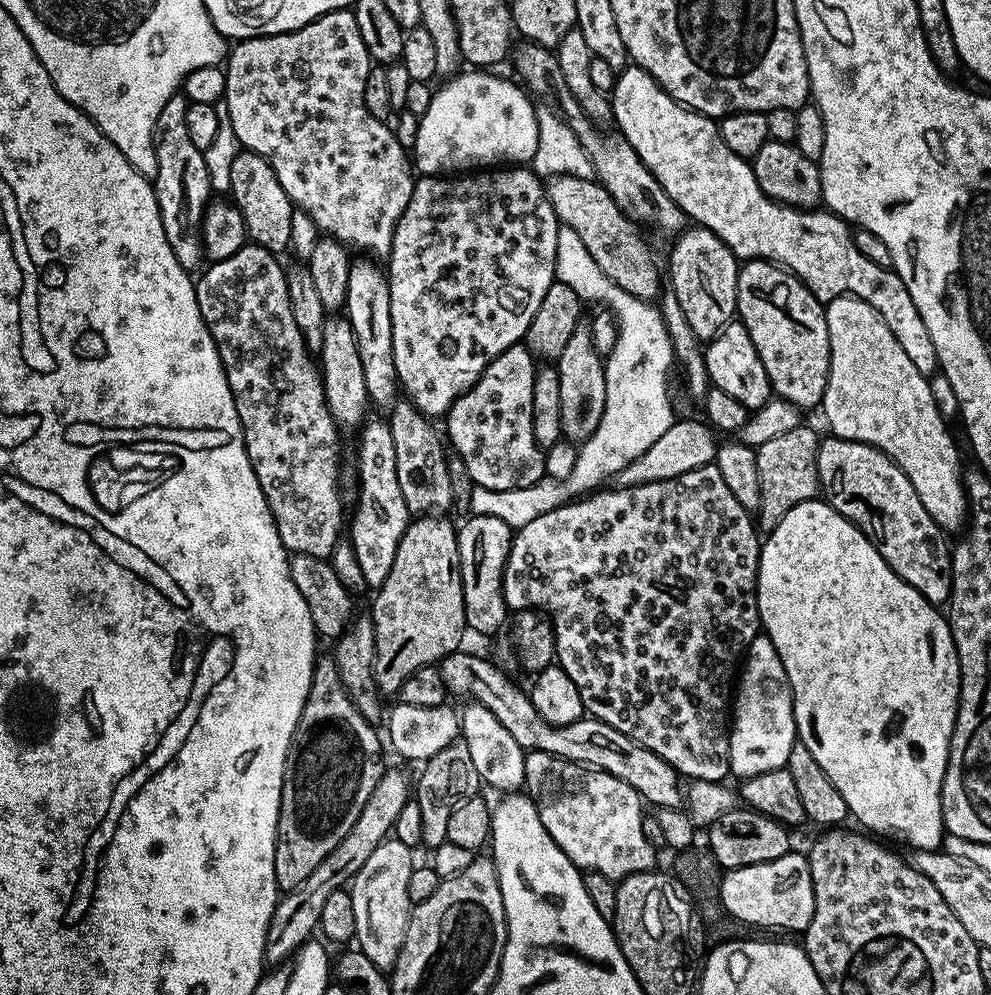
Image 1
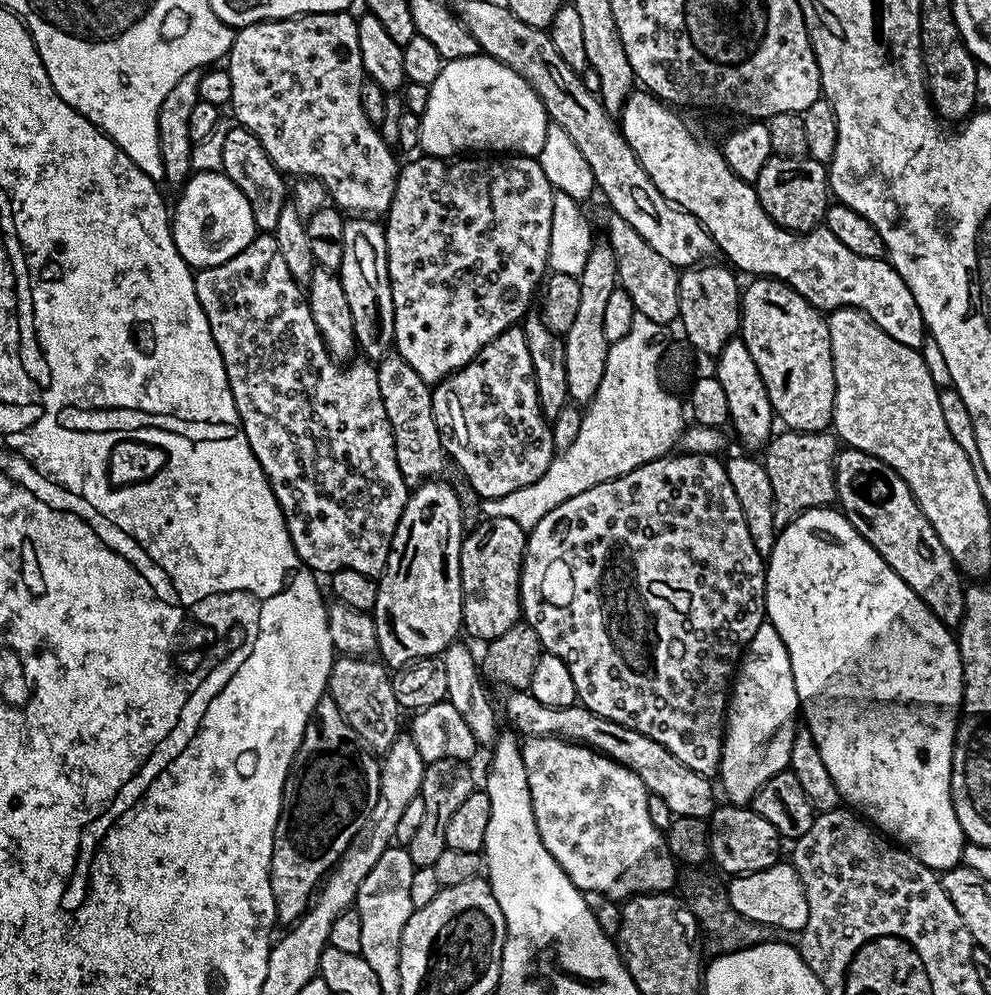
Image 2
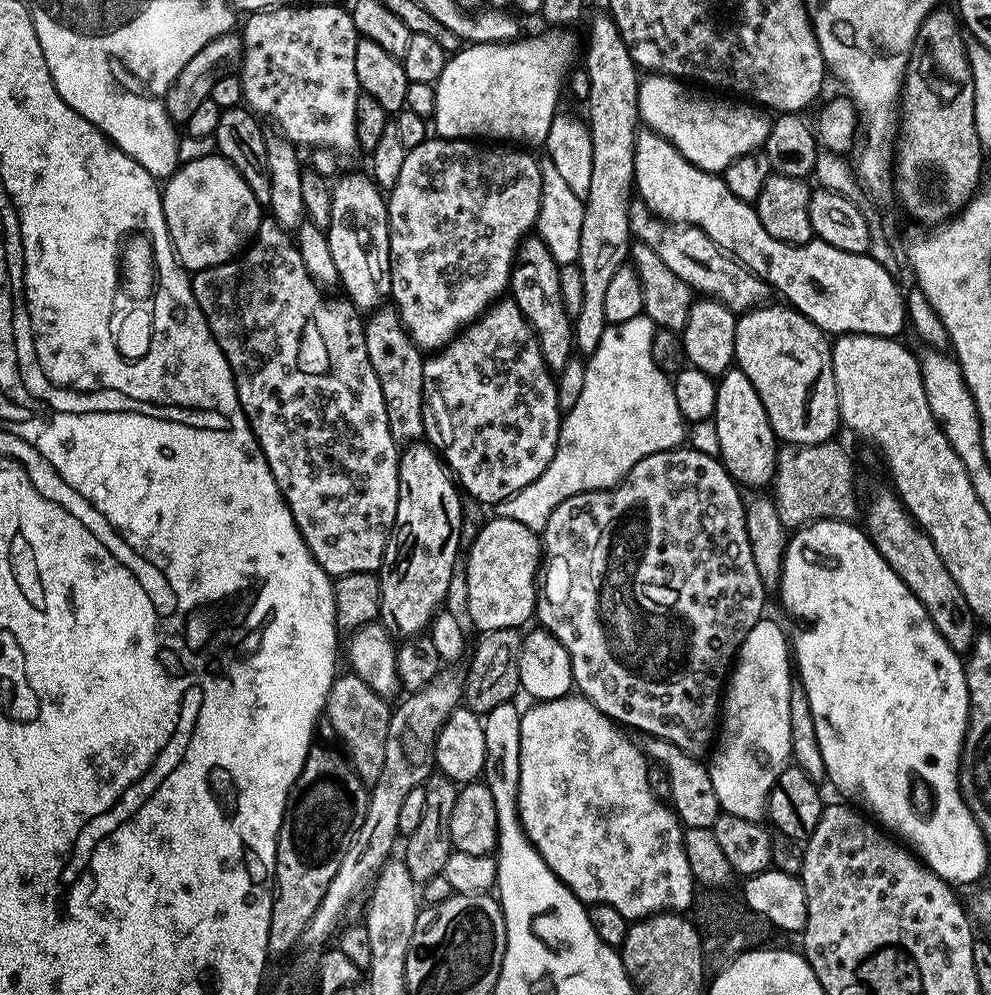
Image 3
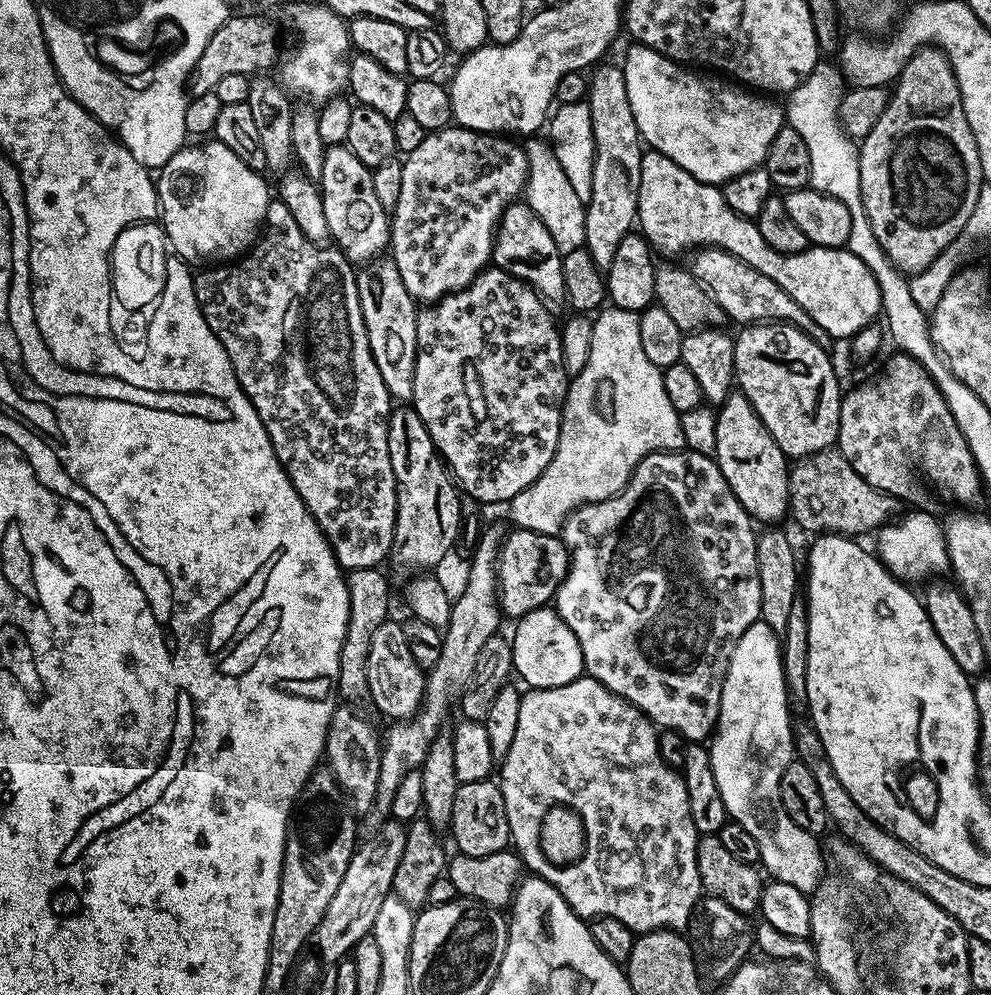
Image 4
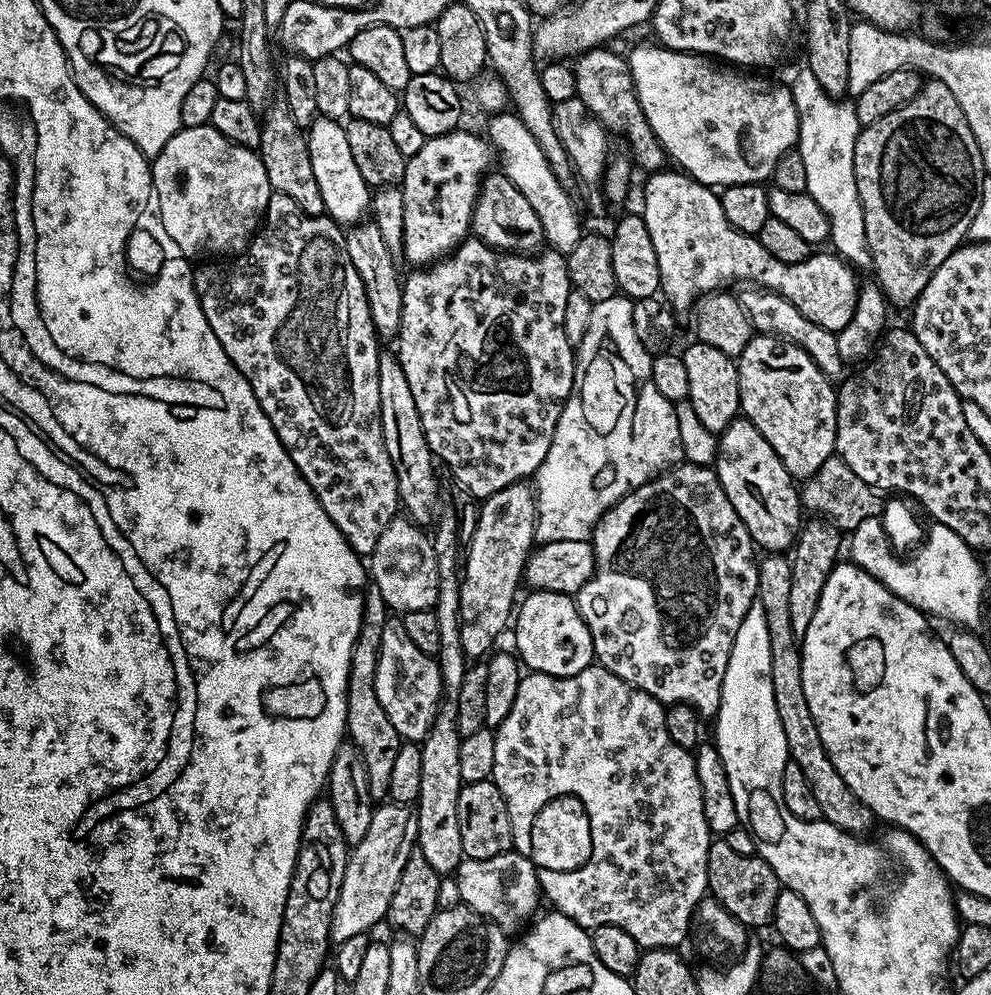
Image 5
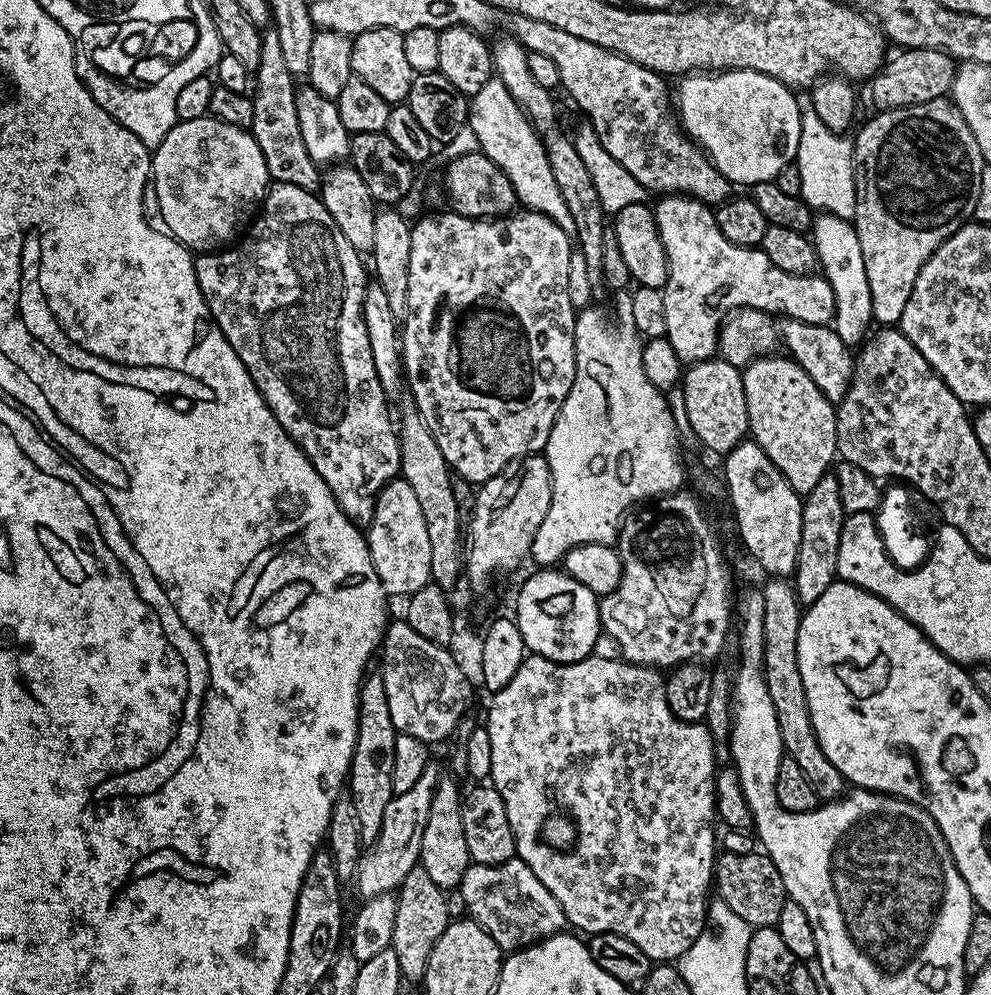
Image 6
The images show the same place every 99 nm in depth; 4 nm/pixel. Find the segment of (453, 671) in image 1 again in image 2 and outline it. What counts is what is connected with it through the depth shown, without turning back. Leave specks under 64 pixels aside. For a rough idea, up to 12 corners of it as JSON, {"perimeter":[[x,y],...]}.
{"perimeter":[[505,696],[521,737],[587,744],[638,774],[673,817],[707,821],[713,781],[666,746],[579,702]]}

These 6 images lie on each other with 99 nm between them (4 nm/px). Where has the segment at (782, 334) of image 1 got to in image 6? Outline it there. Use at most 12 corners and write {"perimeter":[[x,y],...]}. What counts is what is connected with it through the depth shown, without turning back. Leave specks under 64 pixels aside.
{"perimeter":[[795,360],[743,369],[748,431],[806,494],[837,459],[836,409]]}

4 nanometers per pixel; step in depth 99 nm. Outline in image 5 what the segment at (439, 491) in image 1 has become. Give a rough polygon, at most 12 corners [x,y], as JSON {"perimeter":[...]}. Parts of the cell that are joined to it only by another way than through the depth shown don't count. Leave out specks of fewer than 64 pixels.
{"perimeter":[[371,222],[347,229],[372,325],[395,341],[402,322],[402,272]]}

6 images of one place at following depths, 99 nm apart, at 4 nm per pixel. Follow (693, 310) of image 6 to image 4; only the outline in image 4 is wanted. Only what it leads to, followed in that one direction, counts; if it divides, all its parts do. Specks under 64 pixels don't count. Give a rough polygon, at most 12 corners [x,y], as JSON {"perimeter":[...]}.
{"perimeter":[[645,151],[639,231],[659,255],[726,250],[830,338],[881,315],[847,247],[782,254],[755,219]]}

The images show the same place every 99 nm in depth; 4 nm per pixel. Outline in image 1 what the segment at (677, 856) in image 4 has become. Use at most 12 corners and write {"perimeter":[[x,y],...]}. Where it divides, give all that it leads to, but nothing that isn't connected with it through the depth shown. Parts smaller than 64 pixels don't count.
{"perimeter":[[529,752],[527,795],[577,868],[657,867],[622,778]]}

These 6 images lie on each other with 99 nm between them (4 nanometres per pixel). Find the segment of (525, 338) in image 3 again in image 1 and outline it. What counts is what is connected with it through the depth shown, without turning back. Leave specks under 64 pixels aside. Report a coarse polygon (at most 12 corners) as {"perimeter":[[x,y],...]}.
{"perimeter":[[523,343],[448,407],[475,487],[545,479]]}

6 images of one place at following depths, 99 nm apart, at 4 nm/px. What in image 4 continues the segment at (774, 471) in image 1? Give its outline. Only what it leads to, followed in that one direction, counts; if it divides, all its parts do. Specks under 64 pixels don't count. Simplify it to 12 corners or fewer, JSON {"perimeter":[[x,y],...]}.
{"perimeter":[[839,450],[797,459],[788,510],[811,534],[864,536],[893,519]]}

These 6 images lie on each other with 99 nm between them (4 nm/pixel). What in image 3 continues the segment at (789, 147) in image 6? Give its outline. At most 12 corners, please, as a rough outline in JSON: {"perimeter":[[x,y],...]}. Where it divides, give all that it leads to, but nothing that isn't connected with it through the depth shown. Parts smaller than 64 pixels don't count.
{"perimeter":[[645,75],[641,121],[703,172],[763,149],[767,111]]}

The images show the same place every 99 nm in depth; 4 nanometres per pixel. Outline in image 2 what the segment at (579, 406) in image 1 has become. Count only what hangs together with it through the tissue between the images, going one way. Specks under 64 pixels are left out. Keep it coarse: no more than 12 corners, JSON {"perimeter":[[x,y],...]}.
{"perimeter":[[593,243],[578,271],[578,311],[563,333],[573,405],[592,401],[606,370],[603,319],[618,262]]}

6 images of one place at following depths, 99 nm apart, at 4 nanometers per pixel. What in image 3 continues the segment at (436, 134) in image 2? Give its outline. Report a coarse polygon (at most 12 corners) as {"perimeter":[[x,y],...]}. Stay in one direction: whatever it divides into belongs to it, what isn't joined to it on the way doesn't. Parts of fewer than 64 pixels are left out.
{"perimeter":[[567,31],[451,53],[435,135],[543,145]]}

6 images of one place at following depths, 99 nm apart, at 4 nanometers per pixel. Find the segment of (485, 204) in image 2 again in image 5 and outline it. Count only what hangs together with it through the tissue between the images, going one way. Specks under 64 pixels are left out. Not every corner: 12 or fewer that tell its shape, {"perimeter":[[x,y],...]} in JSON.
{"perimeter":[[483,135],[425,139],[402,190],[404,255],[427,266],[469,239],[494,164]]}

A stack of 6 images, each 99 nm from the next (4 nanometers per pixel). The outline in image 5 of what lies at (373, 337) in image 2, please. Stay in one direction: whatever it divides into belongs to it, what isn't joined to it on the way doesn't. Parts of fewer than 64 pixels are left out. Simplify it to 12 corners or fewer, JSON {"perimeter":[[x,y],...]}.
{"perimeter":[[318,115],[306,129],[324,212],[355,226],[370,189],[344,124]]}

